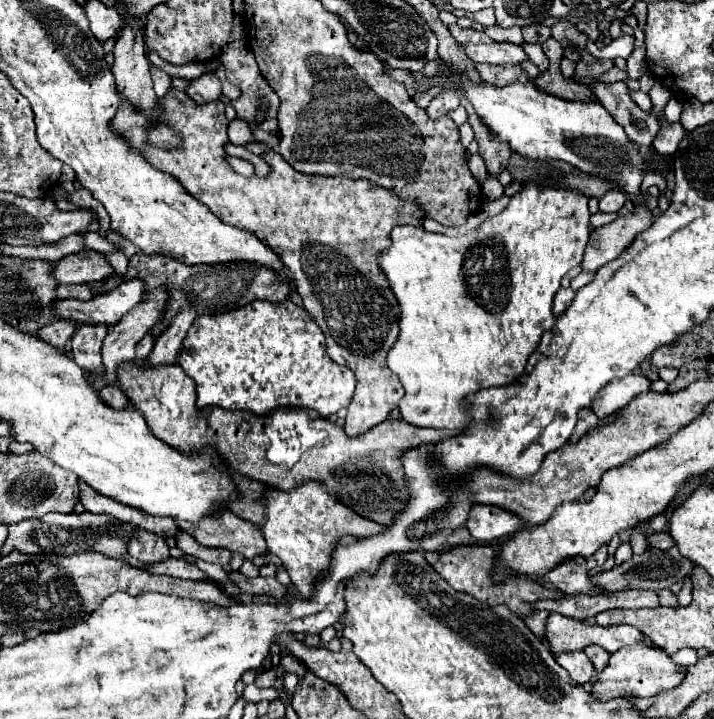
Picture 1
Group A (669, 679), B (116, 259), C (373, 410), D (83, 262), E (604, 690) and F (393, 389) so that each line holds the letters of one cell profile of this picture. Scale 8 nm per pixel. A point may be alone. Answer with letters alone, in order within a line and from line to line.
A E
B
C F
D

